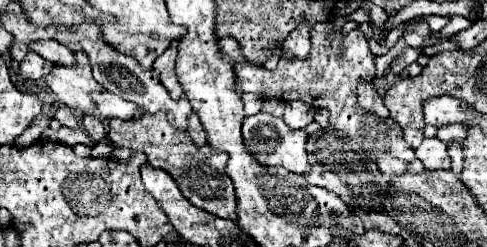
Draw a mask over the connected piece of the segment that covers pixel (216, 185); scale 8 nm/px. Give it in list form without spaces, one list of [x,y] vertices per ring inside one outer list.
[[[142,110],[140,118],[132,118],[132,120],[110,118],[108,140],[104,144],[96,144],[92,148],[92,156],[94,158],[110,156],[112,150],[116,150],[116,148],[132,148],[132,150],[144,152],[148,156],[148,162],[154,168],[166,170],[178,182],[184,198],[188,198],[196,208],[204,208],[206,212],[218,216],[218,218],[234,220],[236,218],[234,186],[232,186],[232,180],[224,172],[228,154],[210,150],[210,148],[204,152],[200,148],[188,148],[188,146],[192,146],[190,142],[192,142],[192,138],[188,136],[188,132],[180,132],[178,128],[172,128],[172,124],[168,124],[168,118],[164,116],[164,112],[150,114],[150,112]]]

